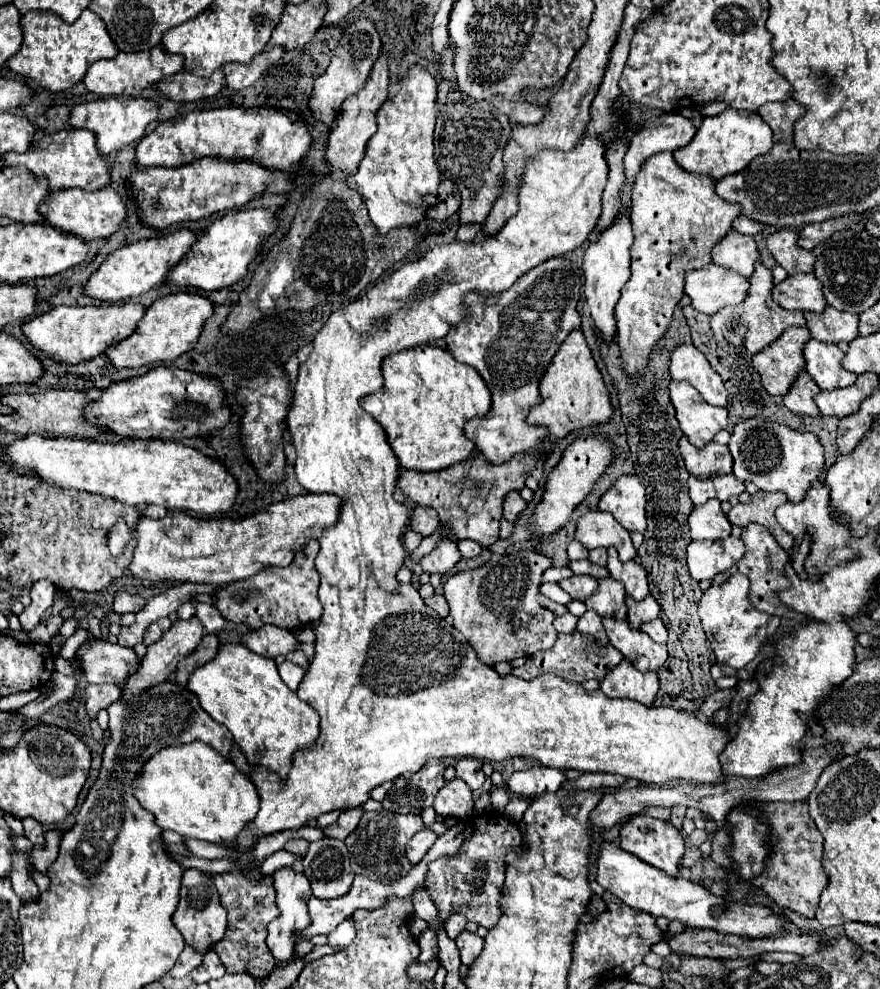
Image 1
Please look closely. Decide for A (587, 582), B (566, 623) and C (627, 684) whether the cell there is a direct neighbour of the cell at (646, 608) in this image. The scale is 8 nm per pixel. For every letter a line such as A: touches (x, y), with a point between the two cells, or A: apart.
A: apart
B: apart
C: apart

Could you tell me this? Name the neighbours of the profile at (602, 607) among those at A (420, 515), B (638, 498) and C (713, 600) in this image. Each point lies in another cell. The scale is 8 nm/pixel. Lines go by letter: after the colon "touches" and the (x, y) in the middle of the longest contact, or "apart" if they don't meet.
A: apart
B: apart
C: apart

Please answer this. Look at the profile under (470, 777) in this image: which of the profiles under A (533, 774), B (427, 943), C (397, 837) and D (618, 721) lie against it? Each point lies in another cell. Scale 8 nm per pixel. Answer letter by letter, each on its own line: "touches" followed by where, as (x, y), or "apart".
A: apart
B: apart
C: apart
D: touches (469, 757)

